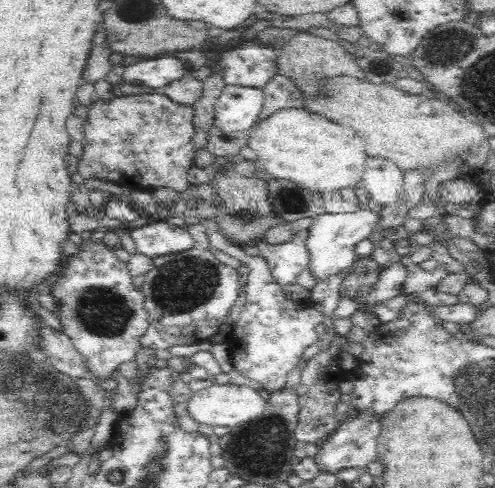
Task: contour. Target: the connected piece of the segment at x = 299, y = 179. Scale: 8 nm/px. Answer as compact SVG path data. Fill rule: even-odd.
M284 109L268 118L260 120L249 130L247 145L250 145L257 156L257 168L272 174L275 179L288 180L310 189L318 195L319 192L340 192L338 188L354 188L363 182L366 154L364 141L354 130L342 128L332 120L308 114L304 109Z

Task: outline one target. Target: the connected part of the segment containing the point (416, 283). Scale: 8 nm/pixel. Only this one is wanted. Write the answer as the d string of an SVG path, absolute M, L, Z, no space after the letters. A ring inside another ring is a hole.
M406 236L404 245L408 247L408 254L402 254L401 264L406 268L407 278L404 282L406 293L418 292L418 290L426 290L426 288L437 288L438 284L449 276L448 264L440 262L434 270L424 270L420 265L412 262L413 253L420 247L414 242L414 238Z

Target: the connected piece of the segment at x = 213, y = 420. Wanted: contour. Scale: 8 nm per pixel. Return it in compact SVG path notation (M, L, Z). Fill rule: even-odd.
M214 383L212 386L201 389L197 392L191 392L186 398L186 414L188 418L198 424L198 426L242 426L246 421L257 417L266 406L266 402L261 398L258 392L247 386L236 386L228 383Z

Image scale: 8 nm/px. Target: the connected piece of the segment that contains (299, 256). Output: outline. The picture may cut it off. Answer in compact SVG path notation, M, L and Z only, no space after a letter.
M307 231L300 232L297 236L294 236L292 242L286 242L286 244L268 244L262 238L250 241L248 243L252 248L256 248L258 256L266 260L268 271L270 271L270 277L272 282L278 287L298 284L306 289L311 290L316 284L316 281L312 279L312 275L308 273L309 255L306 249L306 238L308 236Z

